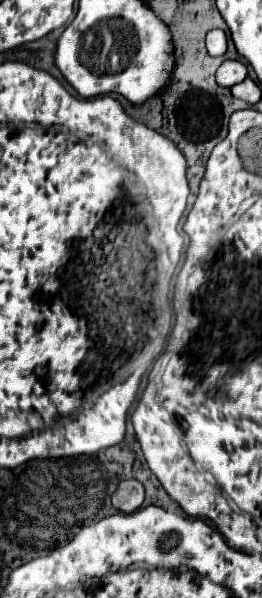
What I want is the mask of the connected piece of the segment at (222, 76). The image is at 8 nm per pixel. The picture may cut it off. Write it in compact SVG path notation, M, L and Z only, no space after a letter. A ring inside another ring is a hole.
M224 61L218 71L216 71L216 81L222 85L222 87L234 87L236 83L244 81L246 79L246 65L240 63L240 61Z

